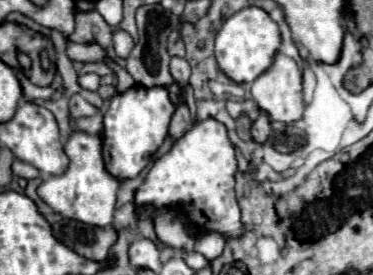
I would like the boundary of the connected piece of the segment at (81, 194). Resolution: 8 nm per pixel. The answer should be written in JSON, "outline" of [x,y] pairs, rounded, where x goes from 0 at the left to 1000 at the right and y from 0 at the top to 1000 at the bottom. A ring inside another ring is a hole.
{"outline":[[[201,476],[185,513],[174,520],[174,556],[185,571],[185,607],[169,636],[147,636],[121,651],[99,709],[158,782],[180,796],[201,796],[217,811],[239,811],[249,825],[287,825],[303,804],[308,724],[319,658],[298,644],[282,615],[276,564],[271,564],[271,505],[260,491],[239,491],[223,476]]]}

